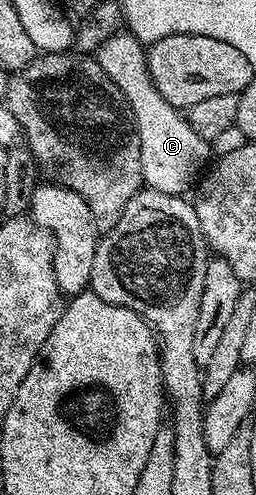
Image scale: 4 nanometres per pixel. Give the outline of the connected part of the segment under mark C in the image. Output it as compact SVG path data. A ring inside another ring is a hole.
M116 32L100 45L95 59L107 76L115 82L126 100L126 107L129 109L130 117L137 130L137 137L140 138L141 175L144 183L155 189L156 192L172 196L188 193L187 190L193 182L195 184L202 175L207 158L210 159L211 144L210 141L199 138L199 134L192 130L188 119L159 93L158 87L155 86L154 80L151 78L148 53L144 44L133 33Z

